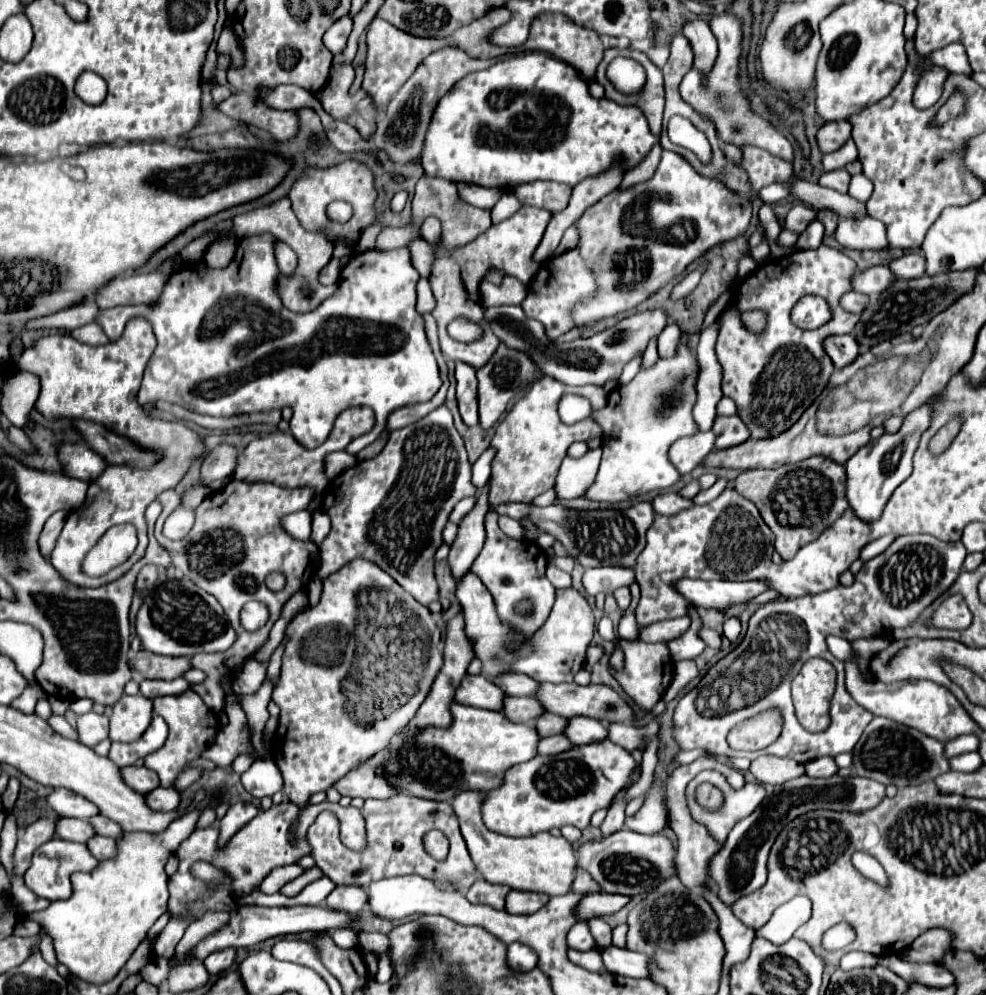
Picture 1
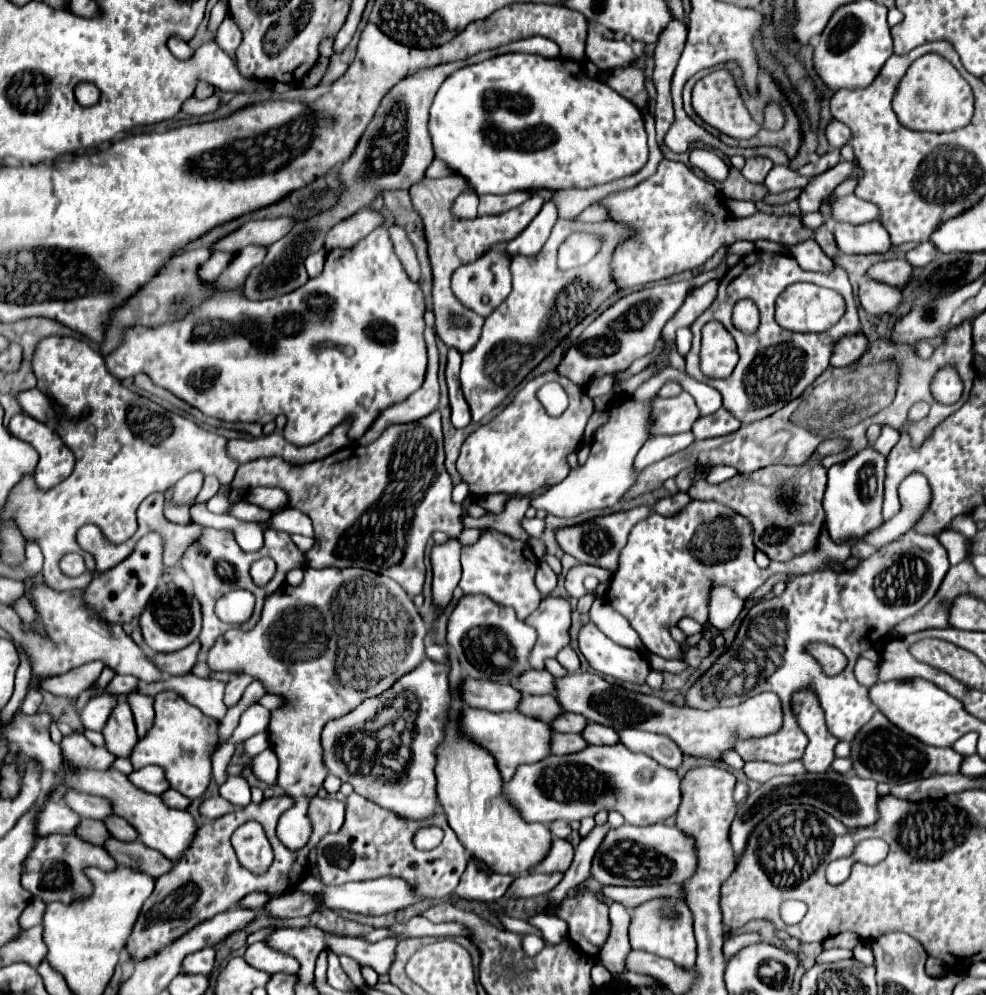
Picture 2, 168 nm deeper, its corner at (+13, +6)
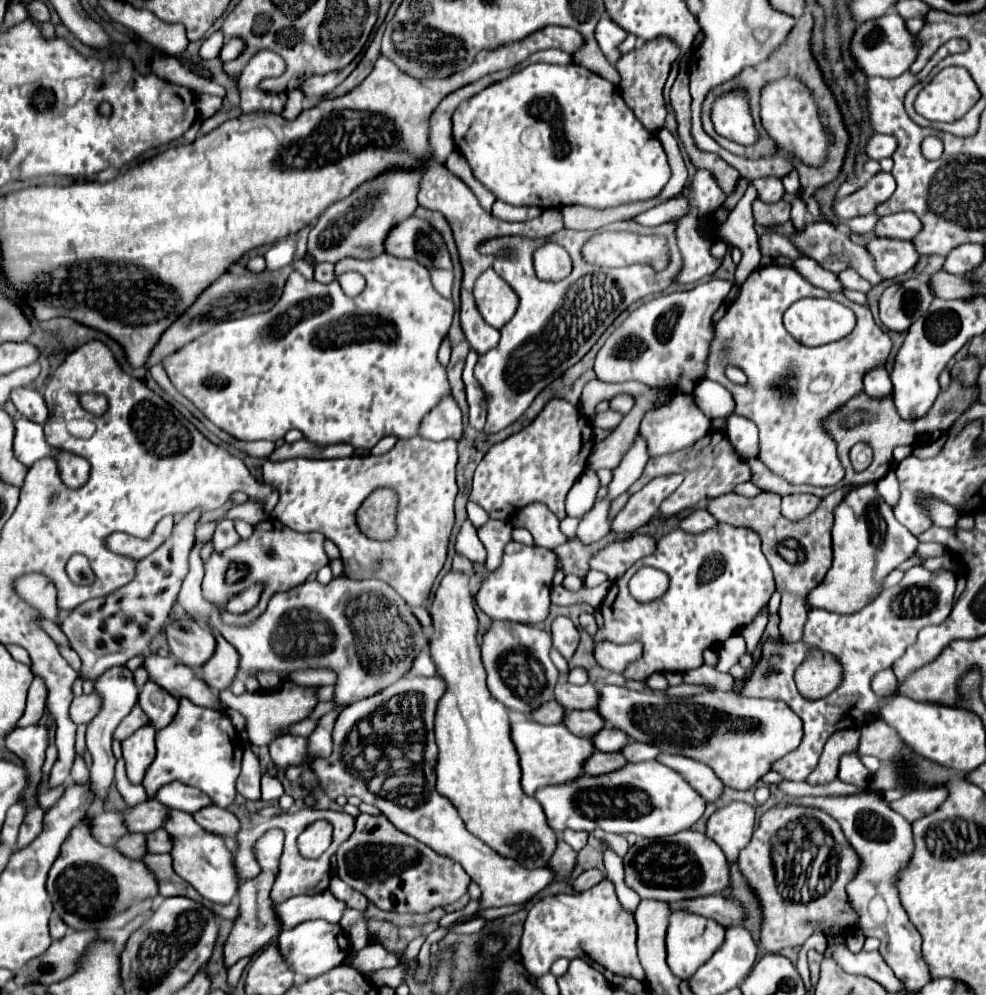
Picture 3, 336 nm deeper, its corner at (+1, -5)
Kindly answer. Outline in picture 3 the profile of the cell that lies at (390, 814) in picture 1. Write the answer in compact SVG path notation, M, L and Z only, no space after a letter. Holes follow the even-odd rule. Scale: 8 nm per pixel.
M360 813L356 819L354 833L340 845L336 857L338 857L338 877L344 883L364 893L380 909L396 913L428 913L434 907L450 905L466 893L466 887L470 883L470 877L458 863L436 855L424 843L418 843L414 837L398 831L384 815L374 817L368 813Z

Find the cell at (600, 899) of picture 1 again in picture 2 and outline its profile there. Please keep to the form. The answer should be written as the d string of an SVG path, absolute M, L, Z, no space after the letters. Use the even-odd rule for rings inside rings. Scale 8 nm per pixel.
M674 884L674 886L642 886L642 888L614 886L614 888L602 888L602 894L610 902L618 902L624 908L632 910L638 904L648 902L648 900L658 898L658 896L682 896L682 888L680 888L680 884Z

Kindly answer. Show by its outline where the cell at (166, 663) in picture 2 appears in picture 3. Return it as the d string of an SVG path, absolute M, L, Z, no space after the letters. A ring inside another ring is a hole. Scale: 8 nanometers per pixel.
M218 637L216 641L216 653L202 667L200 675L210 687L214 687L216 691L224 691L230 687L238 673L238 651L234 651L234 647L224 637Z

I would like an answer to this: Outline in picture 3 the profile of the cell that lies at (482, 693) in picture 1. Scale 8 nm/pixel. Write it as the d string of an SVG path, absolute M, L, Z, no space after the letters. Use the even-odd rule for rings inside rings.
M550 701L546 705L542 705L538 711L534 711L530 715L532 721L538 721L538 723L562 723L564 717L566 717L566 709L558 703L558 701Z

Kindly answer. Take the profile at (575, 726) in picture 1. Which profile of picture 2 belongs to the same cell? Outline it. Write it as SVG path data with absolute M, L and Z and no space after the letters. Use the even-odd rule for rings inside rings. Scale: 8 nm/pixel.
M586 724L586 732L580 732L582 738L588 744L616 744L618 742L618 734L612 728L606 728L602 724Z

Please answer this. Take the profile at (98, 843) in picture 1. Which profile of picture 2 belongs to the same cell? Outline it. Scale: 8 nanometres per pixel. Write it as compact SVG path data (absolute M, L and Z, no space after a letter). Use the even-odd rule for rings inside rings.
M110 838L110 840L106 840L104 848L120 866L140 868L142 872L150 874L152 878L158 878L172 868L172 862L166 860L166 856L146 848L140 840L122 842L122 840Z

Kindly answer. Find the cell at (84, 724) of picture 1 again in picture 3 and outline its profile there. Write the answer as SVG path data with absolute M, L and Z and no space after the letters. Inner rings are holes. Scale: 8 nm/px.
M134 705L132 711L130 711L130 713L122 719L122 723L116 727L114 739L122 741L122 739L130 737L134 731L138 731L140 727L146 727L146 725L150 725L150 719L146 719L146 713L144 713L138 705Z

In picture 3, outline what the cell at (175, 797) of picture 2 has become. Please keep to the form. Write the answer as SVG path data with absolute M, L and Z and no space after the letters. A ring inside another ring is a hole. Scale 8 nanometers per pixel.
M204 807L194 813L194 819L210 833L222 835L222 837L234 837L240 829L240 821L234 813L222 807Z

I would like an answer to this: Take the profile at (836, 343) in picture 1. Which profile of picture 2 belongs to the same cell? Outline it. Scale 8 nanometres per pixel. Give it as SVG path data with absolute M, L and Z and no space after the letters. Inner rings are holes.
M864 334L842 336L842 340L838 340L838 344L834 344L830 364L832 366L848 366L848 364L856 362L864 354L866 344L868 344L868 340L864 338Z

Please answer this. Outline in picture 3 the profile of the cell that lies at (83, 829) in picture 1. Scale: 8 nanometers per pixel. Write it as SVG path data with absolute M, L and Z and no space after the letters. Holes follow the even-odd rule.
M142 833L124 835L124 837L116 843L116 849L118 849L120 853L124 853L126 857L130 857L130 859L144 859L144 855L148 853L148 851L146 851L146 835L142 835Z

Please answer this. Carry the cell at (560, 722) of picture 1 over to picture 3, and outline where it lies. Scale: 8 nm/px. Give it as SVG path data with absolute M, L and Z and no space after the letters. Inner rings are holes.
M606 727L598 735L592 737L592 743L598 751L620 753L622 747L626 747L626 743L628 743L628 735L624 731L618 731L616 727Z

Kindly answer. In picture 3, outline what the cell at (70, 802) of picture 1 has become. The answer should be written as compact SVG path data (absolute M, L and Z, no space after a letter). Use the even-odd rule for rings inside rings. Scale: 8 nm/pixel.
M144 801L122 813L126 815L126 825L132 833L150 833L166 825L170 807L166 807L164 803L156 803L156 801Z

